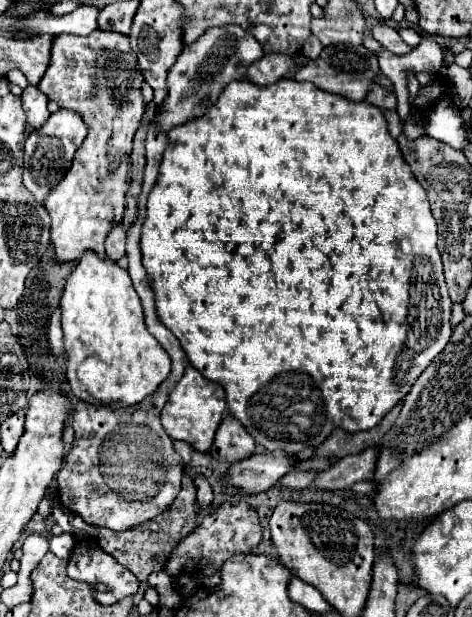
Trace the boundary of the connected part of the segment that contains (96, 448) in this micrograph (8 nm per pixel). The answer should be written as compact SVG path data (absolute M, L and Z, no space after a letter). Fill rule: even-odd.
M150 123L148 139L146 139L146 159L148 161L146 161L142 195L138 199L140 217L128 231L126 257L130 261L128 273L130 273L134 289L142 301L142 309L146 315L146 327L158 339L158 343L166 349L166 353L170 355L172 371L170 371L168 379L160 385L160 389L156 393L148 395L136 407L110 409L110 407L84 403L84 401L76 403L74 411L68 417L76 437L74 437L70 451L64 457L62 469L56 475L62 507L74 515L80 515L90 525L106 527L112 531L126 531L126 529L138 527L140 523L150 521L156 515L164 513L172 505L172 501L176 499L176 495L180 491L180 479L184 473L182 459L174 451L172 439L168 437L168 433L164 431L164 427L160 423L160 411L168 399L168 393L184 375L184 369L188 365L188 357L182 351L178 339L172 335L172 331L168 331L156 317L154 291L148 285L146 271L142 267L142 253L140 253L140 227L142 227L144 215L146 215L146 197L154 187L166 145L168 145L168 135L164 131L160 131L156 127L156 123Z

